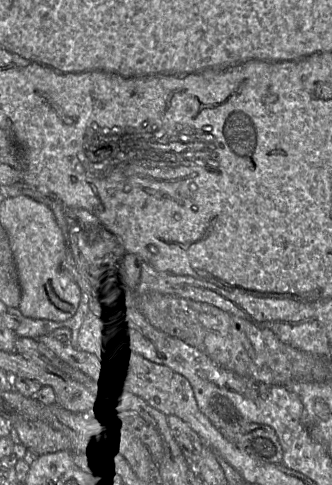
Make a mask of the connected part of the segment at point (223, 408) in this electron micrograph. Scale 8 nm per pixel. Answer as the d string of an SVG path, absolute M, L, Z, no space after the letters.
M212 396L205 415L227 441L252 458L266 463L282 463L283 450L274 429L265 424L242 422L225 396Z

